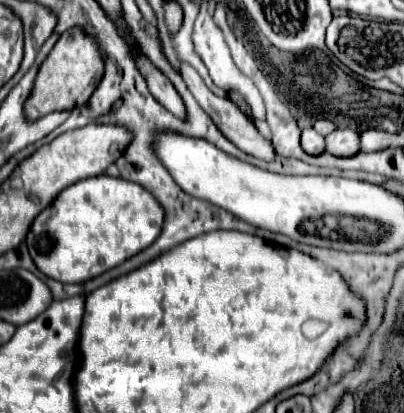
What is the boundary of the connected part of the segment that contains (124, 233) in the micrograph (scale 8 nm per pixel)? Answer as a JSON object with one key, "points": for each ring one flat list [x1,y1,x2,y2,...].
{"points":[[98,175,78,181,52,201,30,225,26,245,36,267,60,283,84,283,146,249,160,235,164,209,140,185]]}

